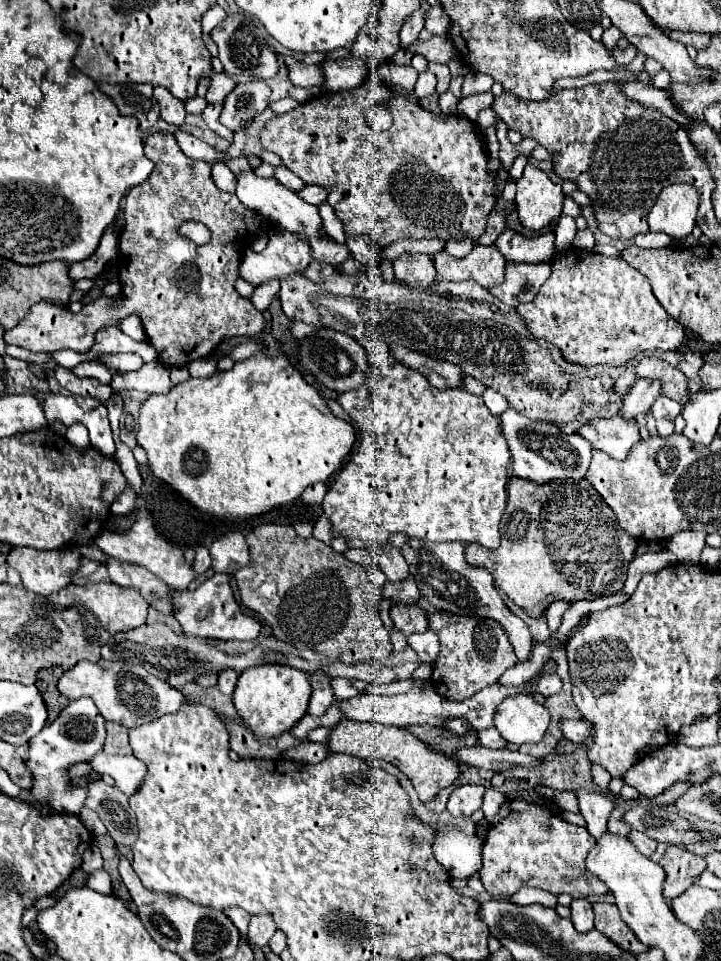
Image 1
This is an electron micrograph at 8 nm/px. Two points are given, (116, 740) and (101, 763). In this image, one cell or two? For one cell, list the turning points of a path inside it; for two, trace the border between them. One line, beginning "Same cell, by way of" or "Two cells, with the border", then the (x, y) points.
Two cells, with the border (102, 751), (106, 754), (116, 756), (131, 755)

